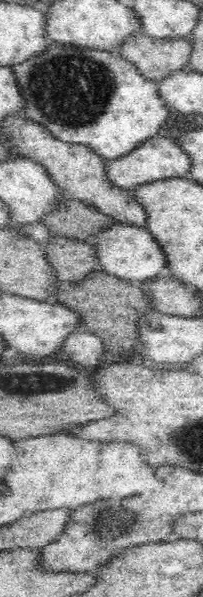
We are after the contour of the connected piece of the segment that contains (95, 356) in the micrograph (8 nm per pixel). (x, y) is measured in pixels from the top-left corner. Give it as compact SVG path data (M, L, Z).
M77 330L61 343L61 351L66 359L73 359L81 365L97 365L99 357L105 351L104 343L96 334L84 330Z

